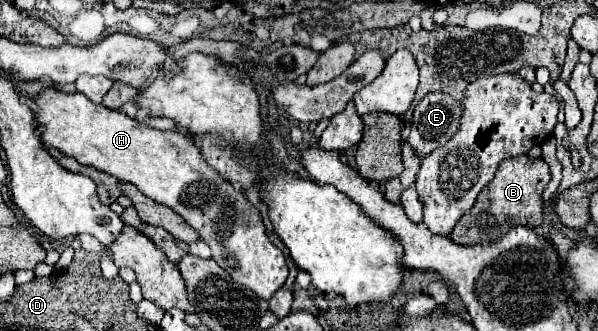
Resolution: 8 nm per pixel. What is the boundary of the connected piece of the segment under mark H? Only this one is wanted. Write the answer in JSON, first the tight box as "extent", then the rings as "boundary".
{"extent":[34,88,288,300],"boundary":[[[44,88],[40,96],[34,96],[34,116],[38,128],[42,128],[42,142],[48,148],[58,148],[62,154],[72,156],[80,164],[94,166],[106,174],[116,176],[122,182],[132,182],[138,186],[140,192],[148,194],[154,202],[160,202],[168,208],[172,208],[176,214],[180,214],[198,234],[200,238],[212,248],[212,258],[230,272],[230,276],[252,290],[256,296],[270,300],[276,290],[280,290],[288,278],[288,266],[284,260],[282,250],[278,250],[268,238],[266,230],[260,218],[260,212],[246,200],[244,192],[234,186],[232,182],[226,182],[220,174],[216,174],[212,168],[208,168],[206,160],[202,158],[200,150],[180,132],[176,130],[154,130],[148,126],[138,124],[134,118],[110,110],[102,104],[90,102],[84,94],[66,94],[56,88]]]}

